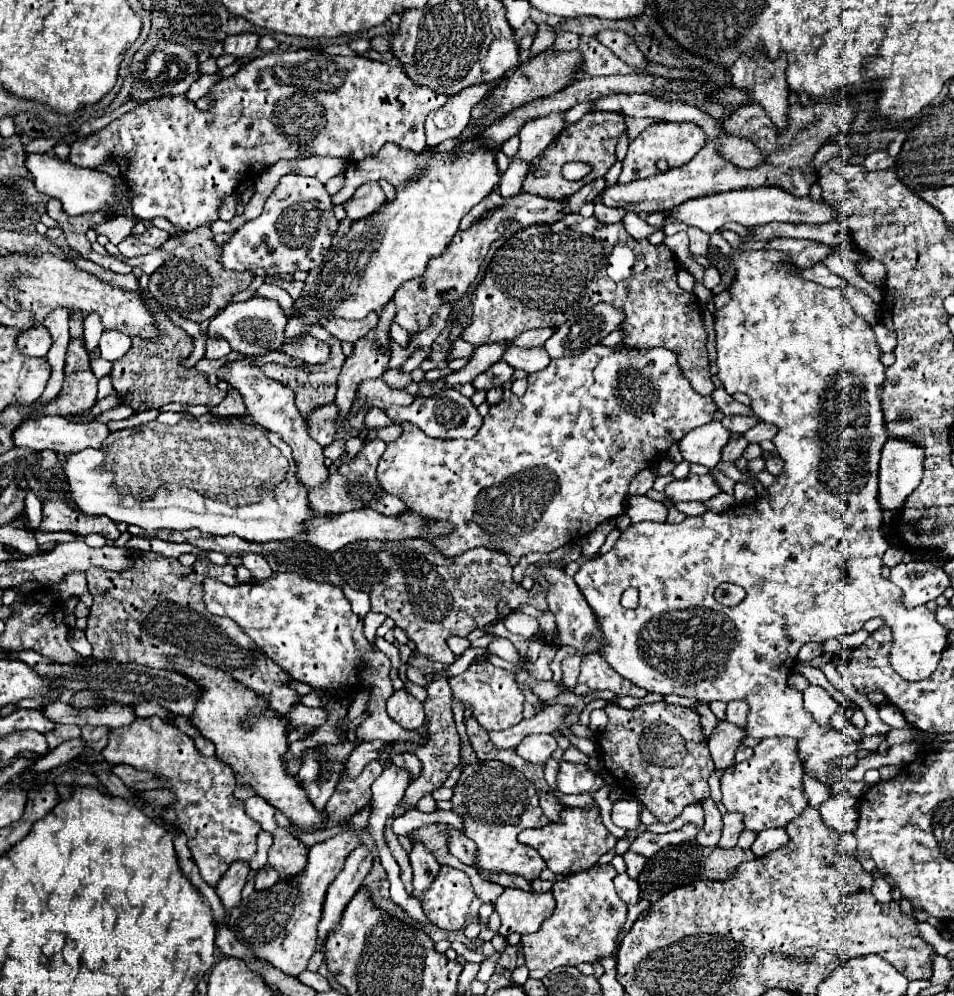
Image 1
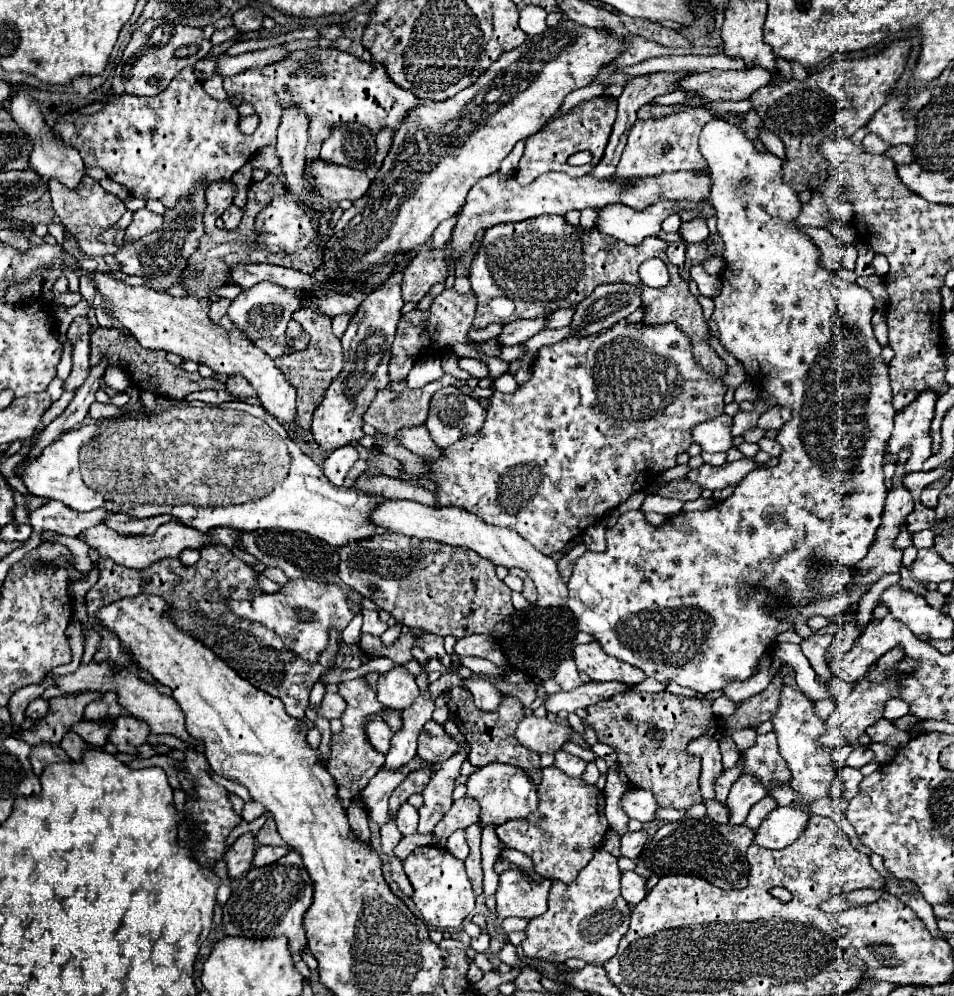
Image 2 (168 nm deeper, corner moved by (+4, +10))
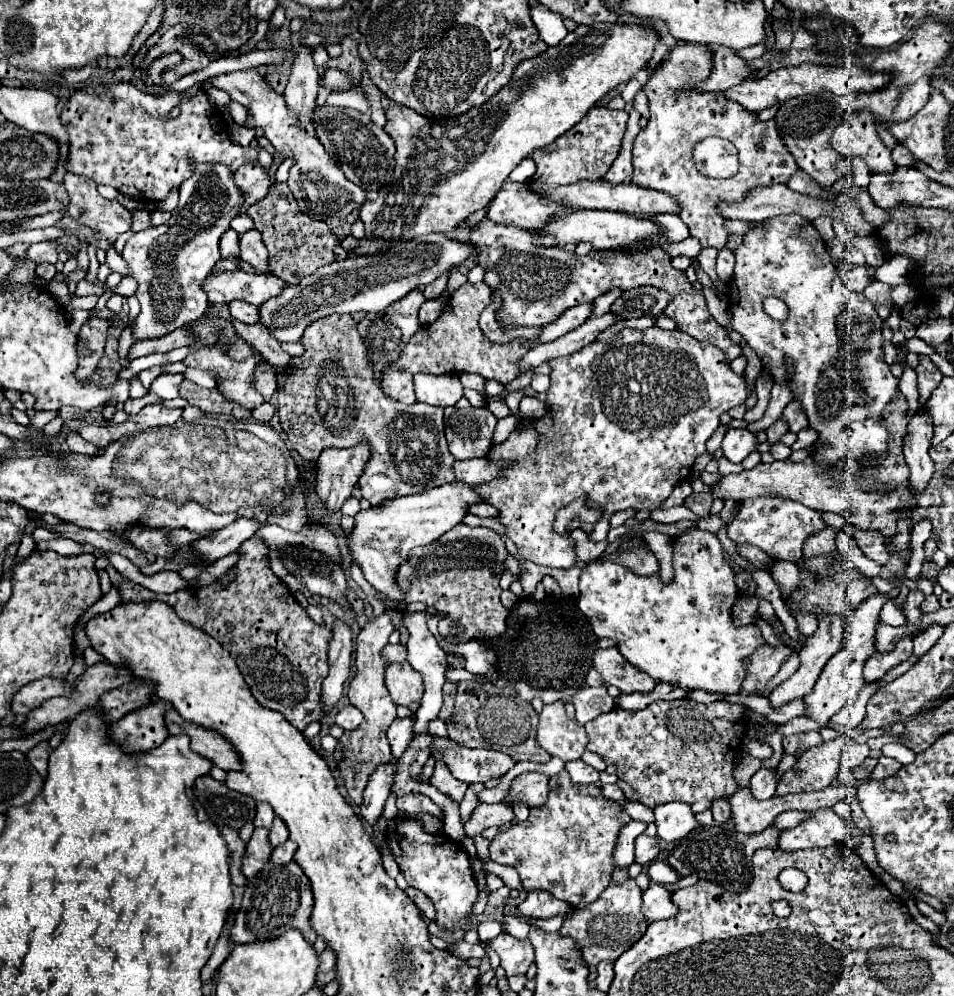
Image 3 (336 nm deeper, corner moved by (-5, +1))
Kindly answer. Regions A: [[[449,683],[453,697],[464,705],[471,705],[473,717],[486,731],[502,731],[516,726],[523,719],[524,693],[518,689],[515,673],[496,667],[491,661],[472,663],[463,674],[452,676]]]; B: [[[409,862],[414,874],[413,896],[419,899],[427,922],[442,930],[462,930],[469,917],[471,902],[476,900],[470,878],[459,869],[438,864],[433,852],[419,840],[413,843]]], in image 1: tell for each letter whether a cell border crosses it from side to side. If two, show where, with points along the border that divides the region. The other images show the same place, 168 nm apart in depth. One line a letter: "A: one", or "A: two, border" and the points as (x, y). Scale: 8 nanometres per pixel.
A: one
B: two, border (440, 865), (431, 883), (420, 894), (419, 899)

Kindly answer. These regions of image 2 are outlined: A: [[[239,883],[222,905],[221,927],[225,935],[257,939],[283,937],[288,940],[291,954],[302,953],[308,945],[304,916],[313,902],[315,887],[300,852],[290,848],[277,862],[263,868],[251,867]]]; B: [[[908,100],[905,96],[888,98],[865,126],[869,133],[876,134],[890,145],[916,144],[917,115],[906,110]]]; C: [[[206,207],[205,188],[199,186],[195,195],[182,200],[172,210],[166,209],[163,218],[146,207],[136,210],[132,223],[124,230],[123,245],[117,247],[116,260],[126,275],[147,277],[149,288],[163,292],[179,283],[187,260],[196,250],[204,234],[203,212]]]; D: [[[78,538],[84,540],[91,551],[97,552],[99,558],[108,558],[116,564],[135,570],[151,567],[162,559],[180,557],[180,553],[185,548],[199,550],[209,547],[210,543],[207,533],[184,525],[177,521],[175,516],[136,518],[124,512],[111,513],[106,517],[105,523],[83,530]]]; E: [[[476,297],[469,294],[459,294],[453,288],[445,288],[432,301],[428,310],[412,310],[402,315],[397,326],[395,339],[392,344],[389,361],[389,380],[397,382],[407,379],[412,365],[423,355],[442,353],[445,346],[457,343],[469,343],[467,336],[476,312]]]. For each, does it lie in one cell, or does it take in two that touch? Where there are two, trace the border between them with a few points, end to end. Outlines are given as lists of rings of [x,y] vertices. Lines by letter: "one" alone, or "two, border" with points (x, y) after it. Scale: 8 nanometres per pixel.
A: one
B: one
C: two, border (163, 218), (160, 227), (155, 231), (148, 232), (135, 240), (124, 241)
D: two, border (176, 521), (162, 523), (151, 534), (118, 534), (105, 523)
E: one

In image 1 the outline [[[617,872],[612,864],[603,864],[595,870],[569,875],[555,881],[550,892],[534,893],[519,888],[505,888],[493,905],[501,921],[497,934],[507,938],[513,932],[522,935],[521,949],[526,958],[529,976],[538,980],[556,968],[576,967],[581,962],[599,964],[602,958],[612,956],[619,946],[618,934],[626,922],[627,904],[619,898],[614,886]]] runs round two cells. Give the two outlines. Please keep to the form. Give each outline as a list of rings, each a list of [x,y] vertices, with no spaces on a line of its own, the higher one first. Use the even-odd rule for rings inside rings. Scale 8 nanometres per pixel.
[[[603,864],[595,870],[572,874],[553,883],[551,892],[556,902],[554,913],[538,931],[522,935],[520,947],[530,977],[541,980],[551,970],[576,967],[581,962],[599,964],[602,958],[616,952],[618,934],[627,917],[627,904],[619,898],[613,883],[616,875],[612,864]]]
[[[505,888],[493,905],[501,921],[497,934],[507,938],[513,932],[531,934],[554,913],[556,902],[552,892],[534,893],[519,888]]]

